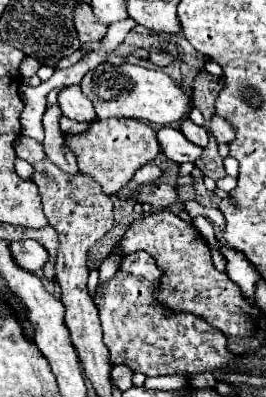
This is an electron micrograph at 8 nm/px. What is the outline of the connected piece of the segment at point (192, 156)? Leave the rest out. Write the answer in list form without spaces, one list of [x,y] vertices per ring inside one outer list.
[[[162,127],[156,131],[156,137],[158,137],[158,143],[160,143],[160,149],[162,153],[174,161],[174,163],[188,163],[188,161],[196,161],[202,153],[202,149],[194,143],[190,143],[188,139],[184,139],[184,135],[174,129],[174,127]]]

